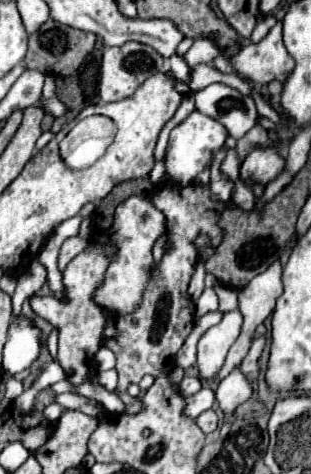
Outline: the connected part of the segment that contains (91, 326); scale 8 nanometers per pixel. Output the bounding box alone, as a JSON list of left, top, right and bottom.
[29,242,117,383]

